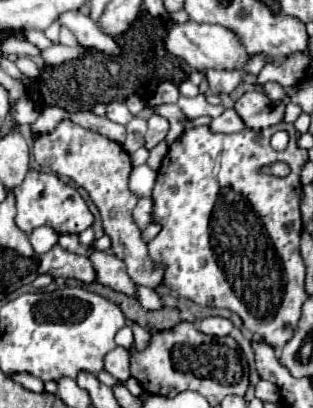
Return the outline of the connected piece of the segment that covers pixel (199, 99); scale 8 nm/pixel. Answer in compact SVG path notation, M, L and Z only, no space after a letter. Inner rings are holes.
M202 93L196 95L196 97L184 97L184 95L182 95L182 97L178 99L178 105L180 105L180 109L184 111L184 115L186 115L188 119L196 119L196 117L200 117L200 115L218 117L218 115L222 115L224 109L226 109L224 105L210 105Z

